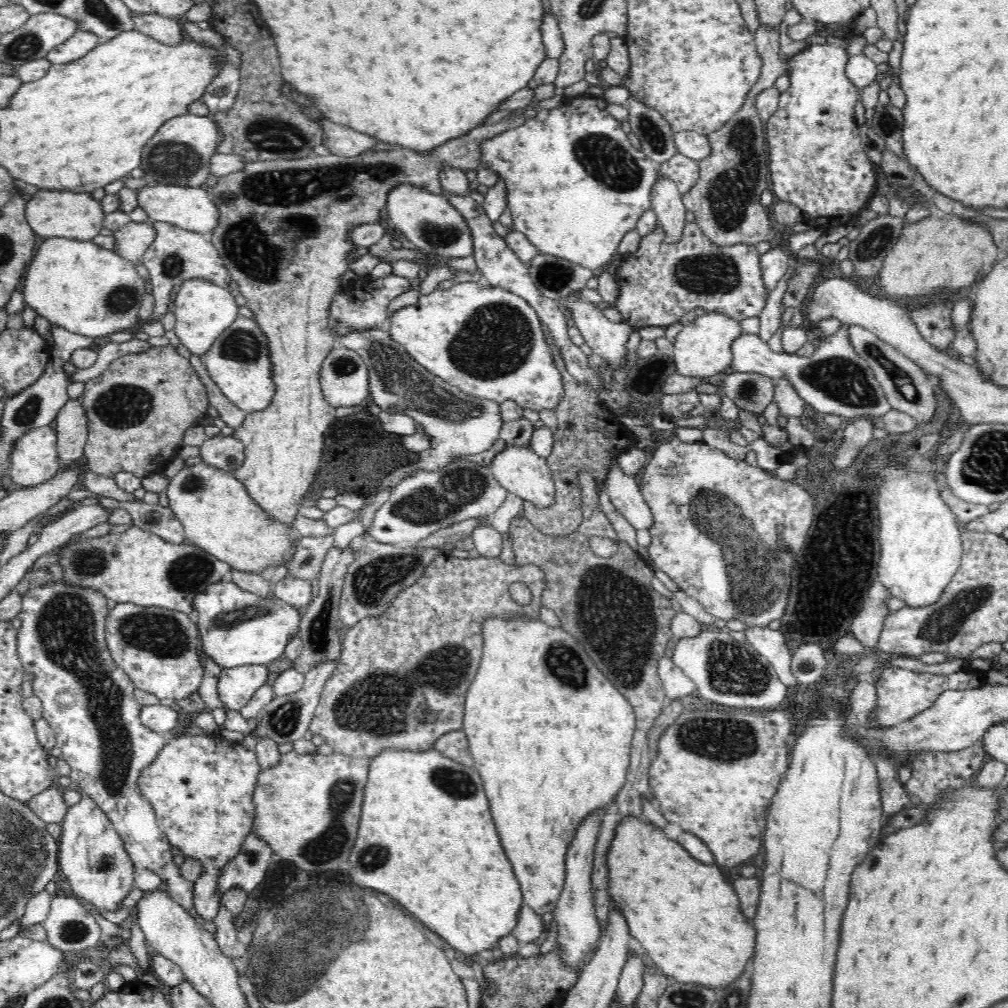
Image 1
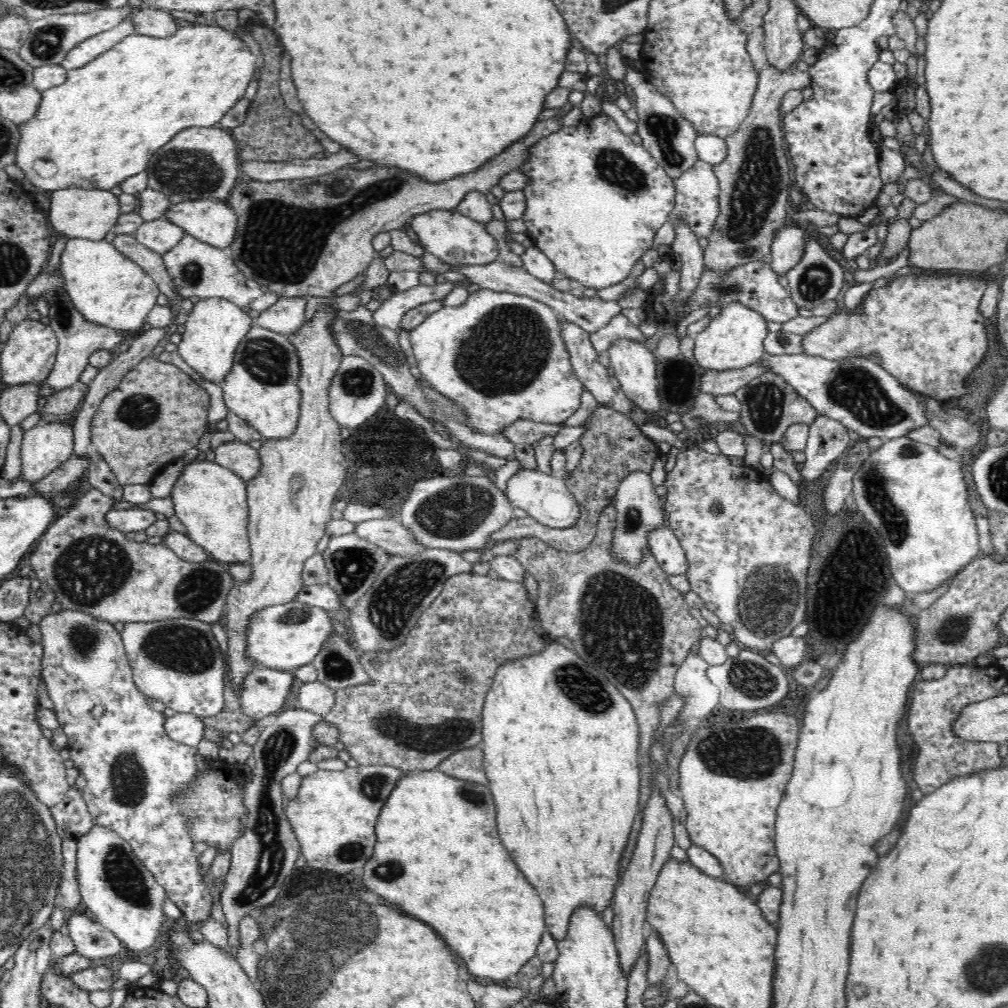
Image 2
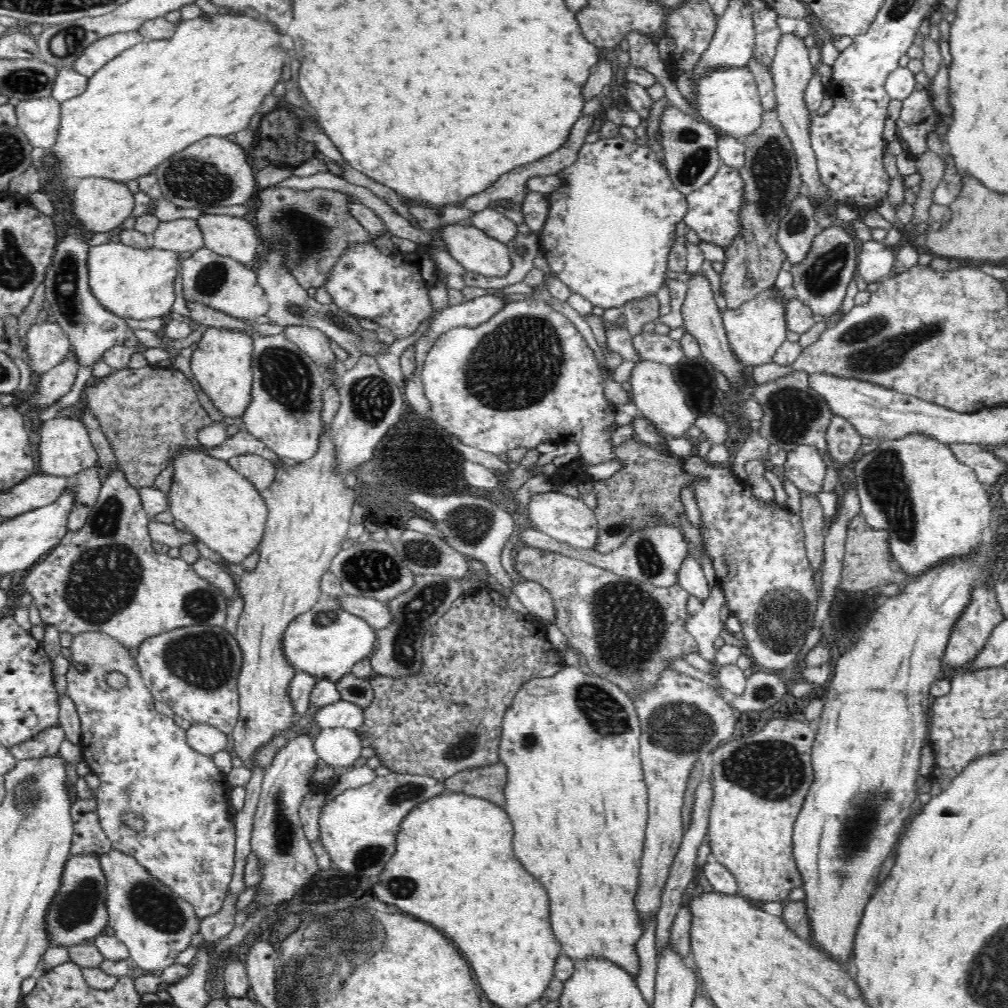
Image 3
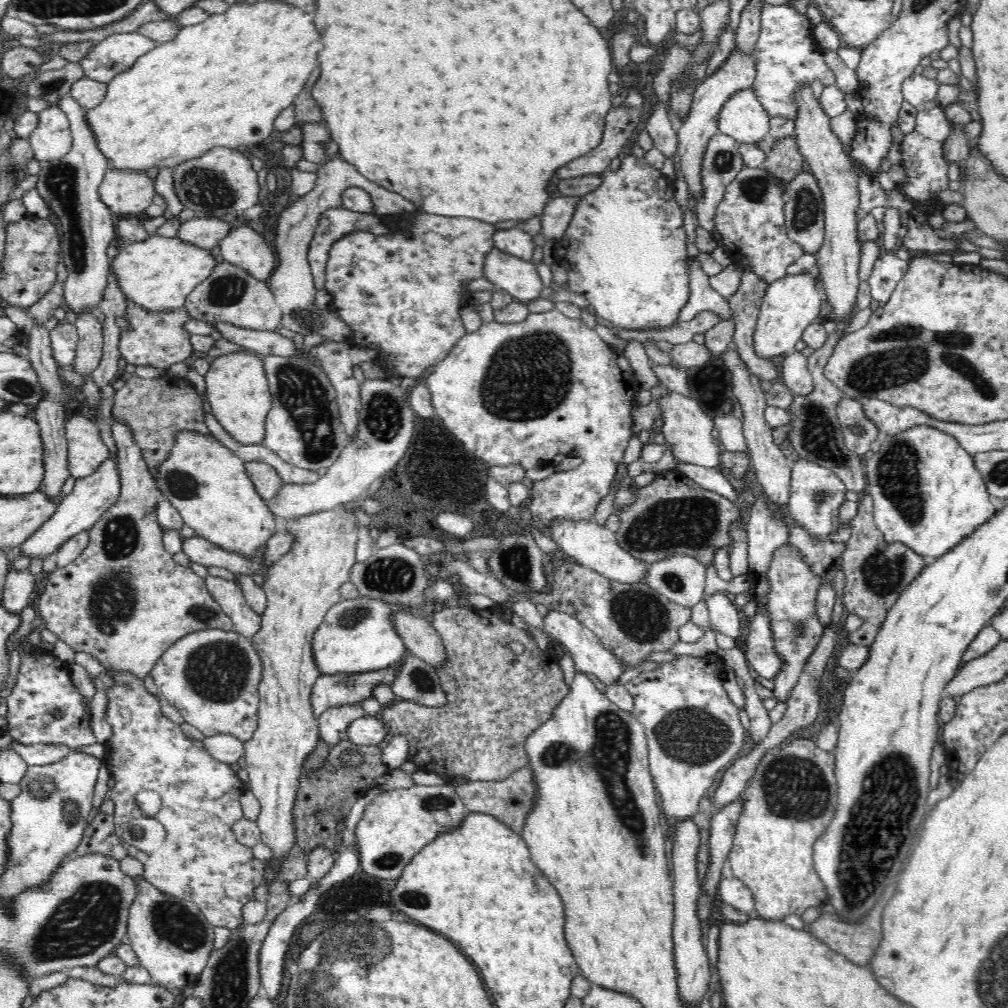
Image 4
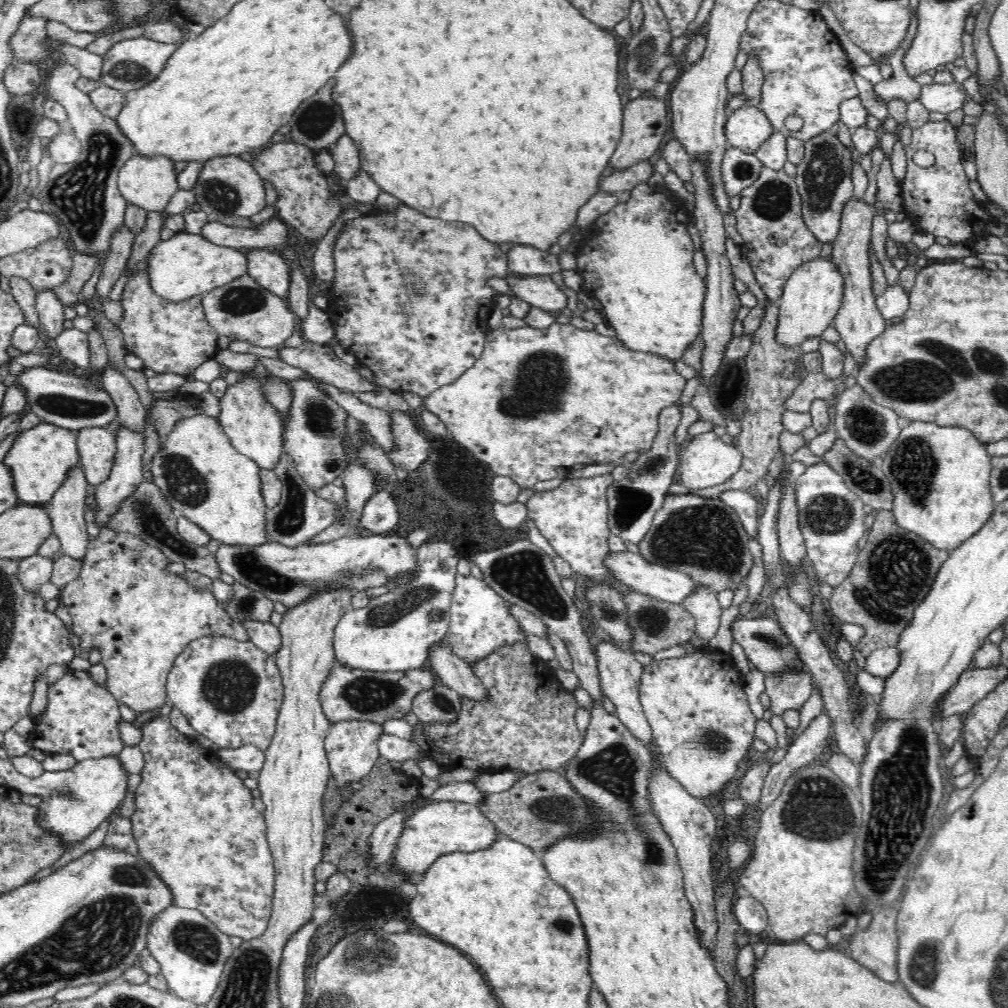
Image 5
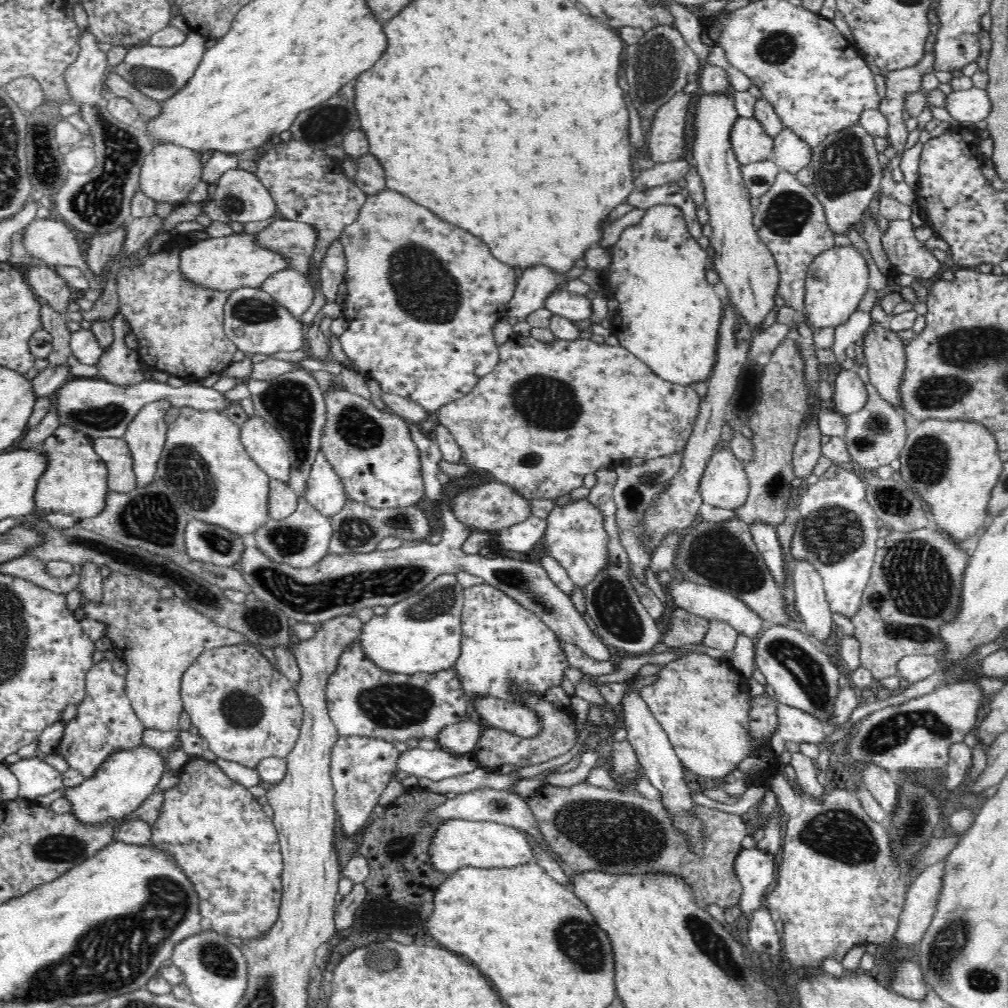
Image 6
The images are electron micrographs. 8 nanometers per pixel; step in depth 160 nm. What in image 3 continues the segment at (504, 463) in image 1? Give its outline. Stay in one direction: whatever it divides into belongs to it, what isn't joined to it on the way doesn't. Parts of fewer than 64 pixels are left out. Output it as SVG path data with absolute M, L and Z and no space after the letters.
M551 489L546 490L546 492L530 494L526 508L530 513L530 523L535 529L574 547L591 550L591 546L595 543L598 523L596 523L592 511L584 501L574 498L574 496L569 496L564 491Z

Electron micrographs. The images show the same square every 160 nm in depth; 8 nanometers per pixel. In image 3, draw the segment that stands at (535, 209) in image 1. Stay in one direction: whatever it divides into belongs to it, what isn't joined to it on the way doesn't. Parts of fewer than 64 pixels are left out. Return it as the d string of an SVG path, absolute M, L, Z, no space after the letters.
M622 135L599 137L594 142L584 142L575 150L575 159L564 166L562 170L558 170L552 176L561 178L561 185L554 190L545 193L545 202L547 202L547 213L541 229L538 230L539 244L542 246L542 252L546 262L550 264L552 270L562 279L562 282L571 290L571 293L581 294L585 299L589 300L594 306L598 306L607 310L608 308L620 308L628 299L634 297L643 297L648 293L658 292L660 286L664 284L664 280L668 277L668 268L666 257L672 243L676 241L677 225L681 222L681 218L686 214L687 196L682 194L671 181L670 176L664 164L662 164L661 156L652 151L646 144L630 142Z

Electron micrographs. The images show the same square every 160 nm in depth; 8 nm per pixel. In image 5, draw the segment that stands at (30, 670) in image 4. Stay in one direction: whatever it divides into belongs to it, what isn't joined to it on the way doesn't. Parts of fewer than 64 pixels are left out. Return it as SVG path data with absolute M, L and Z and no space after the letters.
M64 667L55 671L48 679L46 706L42 714L34 718L34 726L28 732L28 740L34 748L44 752L64 753L77 761L85 758L117 756L124 741L118 731L120 712L116 697L107 689L96 684L90 673Z

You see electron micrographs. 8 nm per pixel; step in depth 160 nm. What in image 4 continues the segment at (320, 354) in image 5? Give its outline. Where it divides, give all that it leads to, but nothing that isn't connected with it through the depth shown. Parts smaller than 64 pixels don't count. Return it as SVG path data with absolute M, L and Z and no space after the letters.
M212 321L209 323L216 331L220 332L222 338L232 342L232 344L250 348L250 350L254 350L260 355L272 353L291 355L295 353L295 348L291 346L291 339L280 335L278 330L267 331L244 328L226 321Z

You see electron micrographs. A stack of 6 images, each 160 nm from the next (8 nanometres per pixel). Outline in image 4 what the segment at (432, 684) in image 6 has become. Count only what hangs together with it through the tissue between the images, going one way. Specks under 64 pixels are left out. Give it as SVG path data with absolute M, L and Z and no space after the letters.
M392 667L360 674L318 675L312 683L309 694L309 706L312 714L318 718L326 707L338 703L358 703L372 695L378 682L389 686L395 670Z

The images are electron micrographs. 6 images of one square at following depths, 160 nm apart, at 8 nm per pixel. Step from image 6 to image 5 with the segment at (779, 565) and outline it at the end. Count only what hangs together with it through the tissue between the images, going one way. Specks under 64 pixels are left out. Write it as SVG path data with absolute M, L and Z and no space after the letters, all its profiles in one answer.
M726 488L718 496L720 496L722 502L725 502L727 506L730 506L736 512L742 524L746 526L748 534L756 536L758 532L757 510L760 505L759 498L748 491L734 490L734 488Z

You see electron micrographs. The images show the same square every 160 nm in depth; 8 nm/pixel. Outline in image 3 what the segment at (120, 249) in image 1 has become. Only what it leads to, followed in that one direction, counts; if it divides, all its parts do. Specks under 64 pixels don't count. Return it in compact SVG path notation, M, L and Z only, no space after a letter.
M188 218L159 222L149 237L151 248L176 253L193 251L204 245L195 222Z

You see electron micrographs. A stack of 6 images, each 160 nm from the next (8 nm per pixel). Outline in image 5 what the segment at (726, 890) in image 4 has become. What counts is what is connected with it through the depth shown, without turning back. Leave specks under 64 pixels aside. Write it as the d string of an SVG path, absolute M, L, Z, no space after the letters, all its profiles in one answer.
M738 896L732 902L738 923L746 928L752 938L768 930L768 914L764 905L752 896Z

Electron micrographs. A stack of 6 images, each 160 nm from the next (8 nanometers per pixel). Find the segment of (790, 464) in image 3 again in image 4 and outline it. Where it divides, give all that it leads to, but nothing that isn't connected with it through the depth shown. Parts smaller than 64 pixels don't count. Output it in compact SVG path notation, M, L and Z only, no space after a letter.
M799 457L792 461L787 496L788 514L792 524L803 526L816 538L830 540L830 532L838 530L839 510L846 500L846 488L834 471Z

